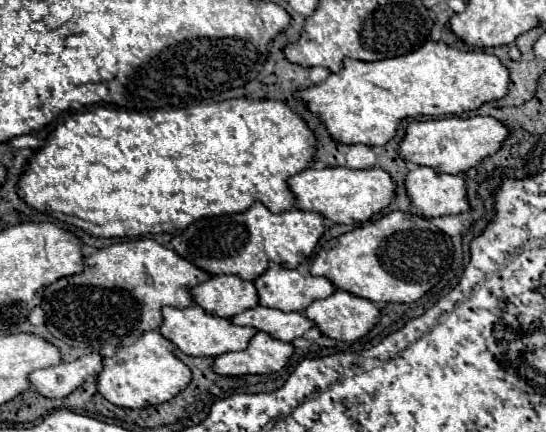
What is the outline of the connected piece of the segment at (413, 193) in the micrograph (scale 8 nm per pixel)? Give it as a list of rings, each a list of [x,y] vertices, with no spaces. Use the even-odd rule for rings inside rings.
[[[414,167],[408,171],[404,187],[412,207],[426,219],[468,211],[464,179],[458,175],[438,175],[430,167]]]

